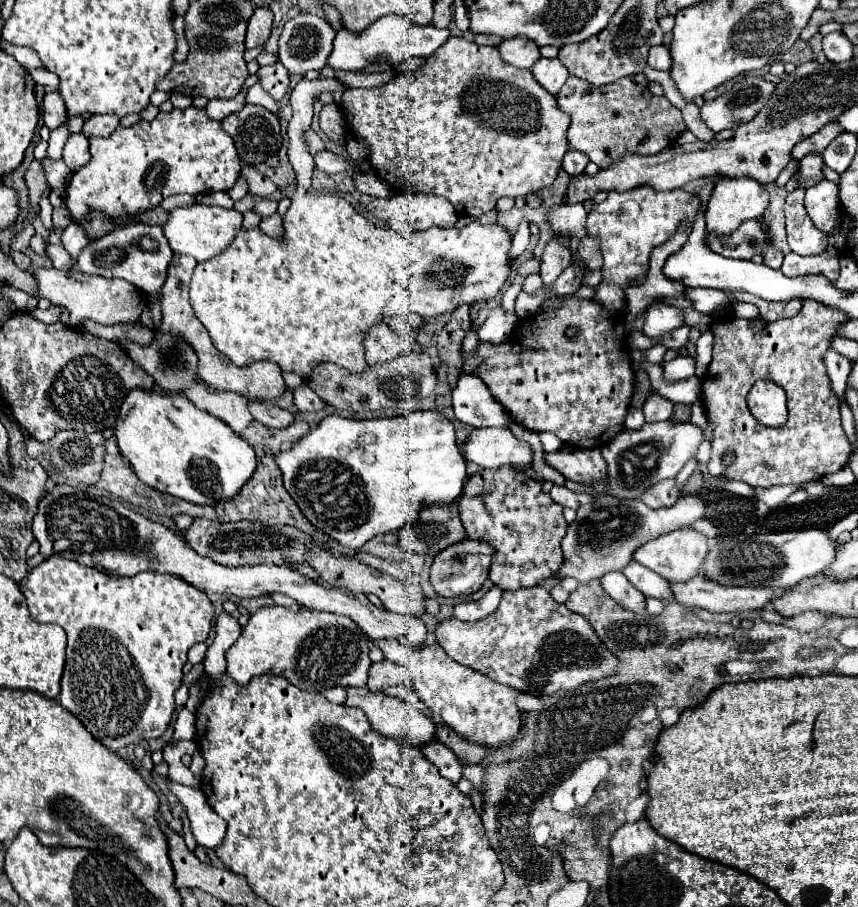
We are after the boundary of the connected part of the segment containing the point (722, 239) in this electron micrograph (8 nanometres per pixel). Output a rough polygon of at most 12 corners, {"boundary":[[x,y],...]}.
{"boundary":[[760,220],[742,222],[728,236],[704,232],[720,256],[750,260],[764,250]]}

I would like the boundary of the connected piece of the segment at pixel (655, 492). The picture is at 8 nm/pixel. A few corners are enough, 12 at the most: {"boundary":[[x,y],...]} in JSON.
{"boundary":[[674,480],[658,482],[642,494],[652,508],[672,506],[680,498]]}

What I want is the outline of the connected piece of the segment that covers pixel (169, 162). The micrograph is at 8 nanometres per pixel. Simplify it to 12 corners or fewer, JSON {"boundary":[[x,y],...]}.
{"boundary":[[194,106],[88,138],[74,220],[228,192],[242,170]]}

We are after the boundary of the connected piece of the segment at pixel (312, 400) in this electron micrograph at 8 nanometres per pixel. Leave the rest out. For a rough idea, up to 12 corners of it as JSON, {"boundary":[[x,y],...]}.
{"boundary":[[306,384],[294,390],[298,410],[316,412],[326,402]]}

